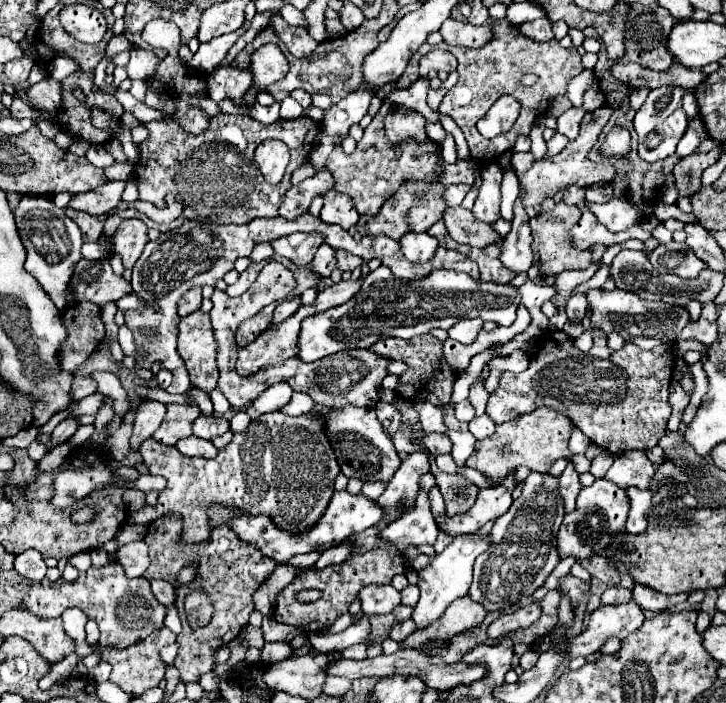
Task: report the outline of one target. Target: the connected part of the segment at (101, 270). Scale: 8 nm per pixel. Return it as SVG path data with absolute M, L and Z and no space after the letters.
M80 260L74 278L72 290L78 294L78 302L92 302L104 306L106 302L116 302L122 296L132 294L132 286L124 276L112 272L110 260Z

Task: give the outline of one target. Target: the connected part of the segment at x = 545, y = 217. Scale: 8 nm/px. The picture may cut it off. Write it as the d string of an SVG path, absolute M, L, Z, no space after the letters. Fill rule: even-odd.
M564 202L556 204L554 210L550 212L540 212L536 218L530 220L530 228L532 228L532 250L536 252L534 264L540 268L542 274L558 274L564 270L582 270L590 264L590 252L582 252L582 254L574 254L574 250L570 250L570 246L566 246L566 238L570 236L568 230L580 220L580 208L578 206L568 206Z

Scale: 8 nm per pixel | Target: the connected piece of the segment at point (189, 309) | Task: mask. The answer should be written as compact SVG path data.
M200 286L190 288L190 290L178 300L178 316L184 318L184 316L196 312L196 310L200 308L200 302L202 302L202 288L200 288Z

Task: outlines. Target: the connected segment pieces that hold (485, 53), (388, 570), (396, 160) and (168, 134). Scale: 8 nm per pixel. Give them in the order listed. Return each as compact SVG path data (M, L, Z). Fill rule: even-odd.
M506 18L496 22L494 42L490 42L478 50L466 50L462 46L448 46L444 42L440 42L438 48L452 52L458 60L458 82L446 92L446 96L440 102L438 112L444 116L450 116L460 126L460 130L464 132L464 138L468 142L470 154L478 160L488 160L488 162L496 160L506 150L514 148L514 142L520 134L530 134L532 124L540 116L546 114L550 100L566 94L566 86L568 86L570 78L574 78L576 74L582 72L580 54L576 52L574 46L562 48L558 44L558 40L530 42L530 40L522 38L520 34L516 34L516 30L512 26L506 26ZM526 72L532 72L538 76L538 82L534 86L522 86L520 78ZM504 94L514 96L520 102L522 110L520 110L518 120L506 134L496 136L492 140L482 138L482 134L476 130L476 122L486 114L486 110L496 102L496 98L500 98Z
M372 548L368 552L362 554L354 554L352 558L348 558L342 564L334 564L328 566L324 570L316 570L316 568L304 568L298 572L298 576L278 594L276 598L276 608L274 608L274 618L282 624L288 626L296 626L296 628L304 628L308 632L322 632L328 630L338 616L348 612L348 606L356 600L356 594L362 586L366 584L390 584L390 580L396 574L406 574L410 572L410 564L404 560L402 554L394 554L390 550L384 548ZM308 588L318 588L324 592L324 596L318 602L312 604L300 604L294 594L298 590L308 590Z
M384 100L380 112L374 116L370 126L364 130L364 138L358 142L356 150L352 154L344 154L342 148L334 148L332 154L326 158L326 168L336 178L336 190L344 192L352 198L358 214L378 214L382 202L402 186L406 180L434 180L434 168L438 162L438 154L434 154L436 142L426 142L426 146L418 146L418 142L402 142L398 146L390 146L386 134L384 134L384 116L392 104Z
M216 114L210 118L208 128L202 134L186 132L172 116L146 124L150 136L138 146L140 160L136 166L136 178L140 180L140 200L158 206L158 196L168 192L184 206L184 220L212 222L212 224L246 224L254 218L276 218L280 206L280 194L276 186L264 182L258 164L254 162L254 150L268 138L284 138L290 150L314 148L314 140L320 134L320 124L308 116L296 120L284 120L270 126L260 126L248 116Z

